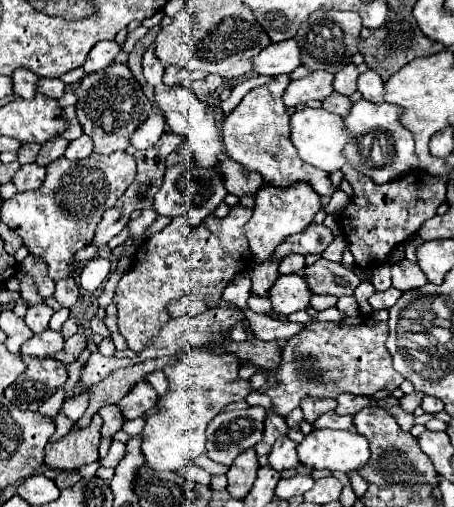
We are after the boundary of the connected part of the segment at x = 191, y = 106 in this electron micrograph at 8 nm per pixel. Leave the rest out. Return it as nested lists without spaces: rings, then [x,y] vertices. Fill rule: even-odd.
[[[181,84],[155,88],[155,104],[157,104],[159,112],[165,116],[167,128],[171,132],[177,132],[177,134],[181,134],[181,136],[185,136],[189,140],[189,144],[195,150],[197,166],[199,168],[215,168],[217,166],[217,156],[223,150],[223,142],[221,142],[219,128],[215,124],[213,110],[207,104],[203,104],[201,100],[197,100],[195,94],[189,88],[181,86]]]

